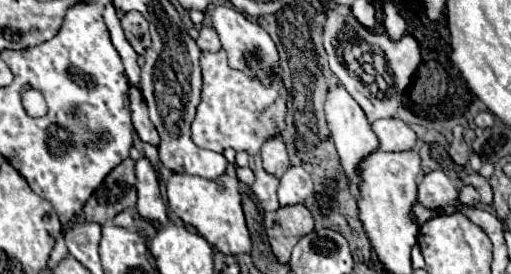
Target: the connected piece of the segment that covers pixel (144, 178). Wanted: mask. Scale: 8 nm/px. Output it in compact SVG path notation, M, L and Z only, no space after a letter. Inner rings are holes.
M142 157L136 161L136 211L142 219L156 221L156 223L168 223L166 205L160 195L160 187L156 181L156 173L150 167L150 161Z

